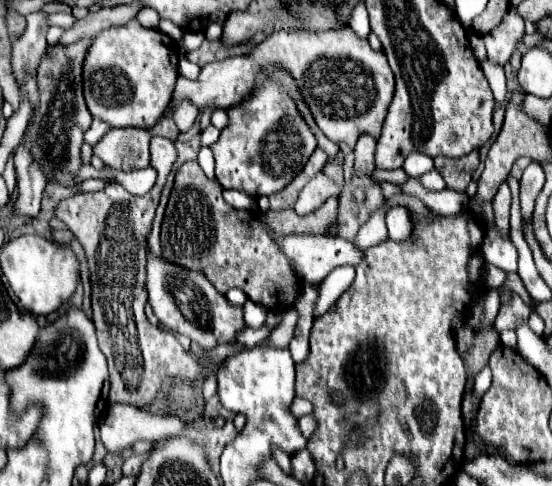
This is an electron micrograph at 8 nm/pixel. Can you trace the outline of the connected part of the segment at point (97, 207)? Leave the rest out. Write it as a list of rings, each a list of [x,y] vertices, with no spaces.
[[[154,136],[150,144],[150,166],[158,172],[154,188],[146,196],[132,196],[128,194],[122,186],[118,184],[108,184],[100,192],[80,192],[72,198],[66,198],[58,204],[56,208],[56,218],[60,218],[68,230],[80,240],[80,244],[86,250],[88,256],[88,268],[90,268],[90,280],[92,280],[92,310],[94,310],[94,326],[98,334],[98,344],[100,350],[104,352],[108,360],[108,370],[110,370],[110,396],[108,404],[130,404],[136,408],[148,406],[158,390],[160,384],[164,382],[188,382],[194,384],[198,374],[202,372],[202,360],[186,350],[174,334],[152,326],[144,314],[144,306],[148,302],[148,292],[146,292],[146,238],[152,230],[152,220],[156,206],[160,202],[160,192],[166,184],[166,178],[176,162],[176,148],[174,142],[162,136]]]

